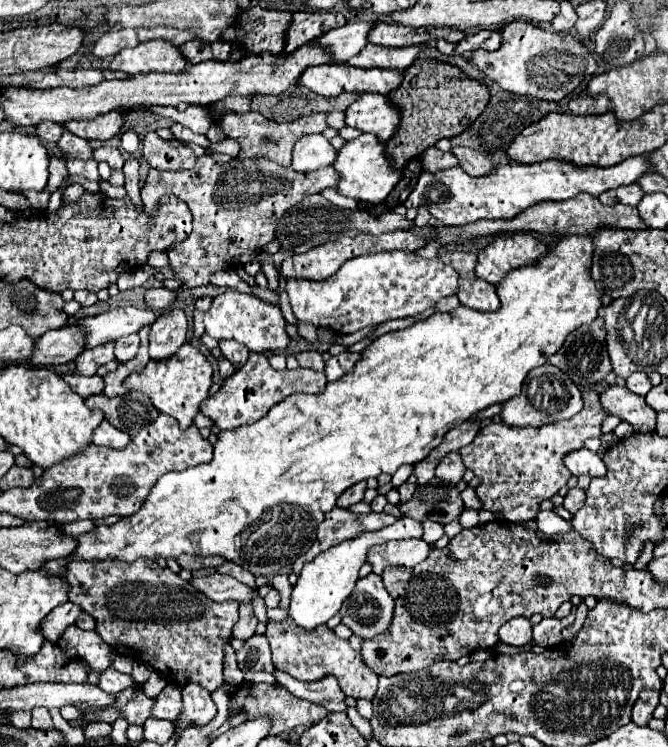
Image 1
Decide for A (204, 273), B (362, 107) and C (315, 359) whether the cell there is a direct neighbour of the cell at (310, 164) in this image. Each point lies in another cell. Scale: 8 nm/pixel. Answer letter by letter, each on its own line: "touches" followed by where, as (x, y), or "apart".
A: touches (309, 170)
B: apart
C: apart

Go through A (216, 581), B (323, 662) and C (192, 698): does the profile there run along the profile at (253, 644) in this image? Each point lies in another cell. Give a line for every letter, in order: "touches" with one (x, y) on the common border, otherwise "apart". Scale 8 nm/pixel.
A: apart
B: touches (270, 651)
C: apart

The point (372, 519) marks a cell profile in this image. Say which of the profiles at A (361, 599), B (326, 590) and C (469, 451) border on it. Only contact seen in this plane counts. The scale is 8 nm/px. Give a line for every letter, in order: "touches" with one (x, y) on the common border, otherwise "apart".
A: apart
B: touches (346, 540)
C: apart

